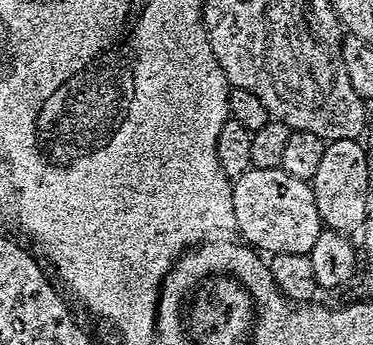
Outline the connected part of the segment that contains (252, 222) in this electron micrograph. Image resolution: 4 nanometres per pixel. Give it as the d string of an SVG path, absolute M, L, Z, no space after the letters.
M250 168L244 175L233 178L232 184L234 229L245 244L266 255L310 254L324 226L320 211L316 211L313 188L307 182L288 175L282 168Z

